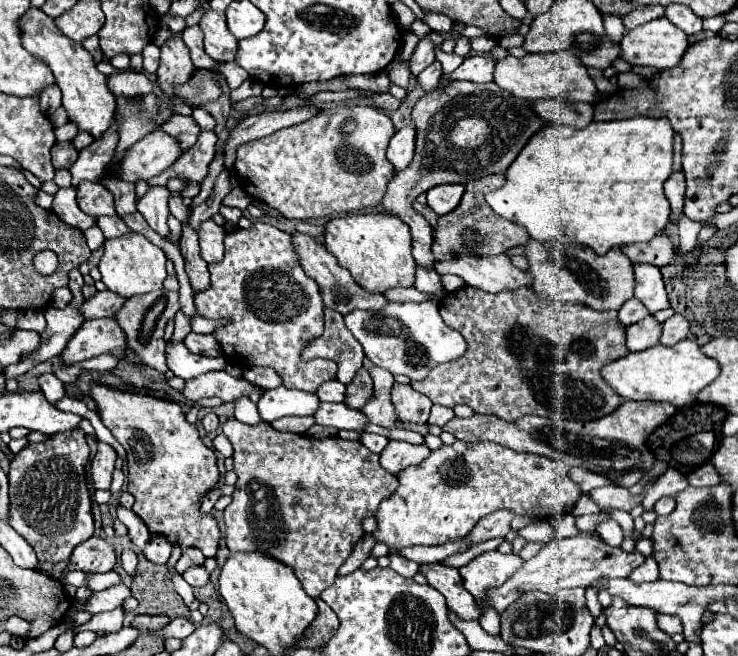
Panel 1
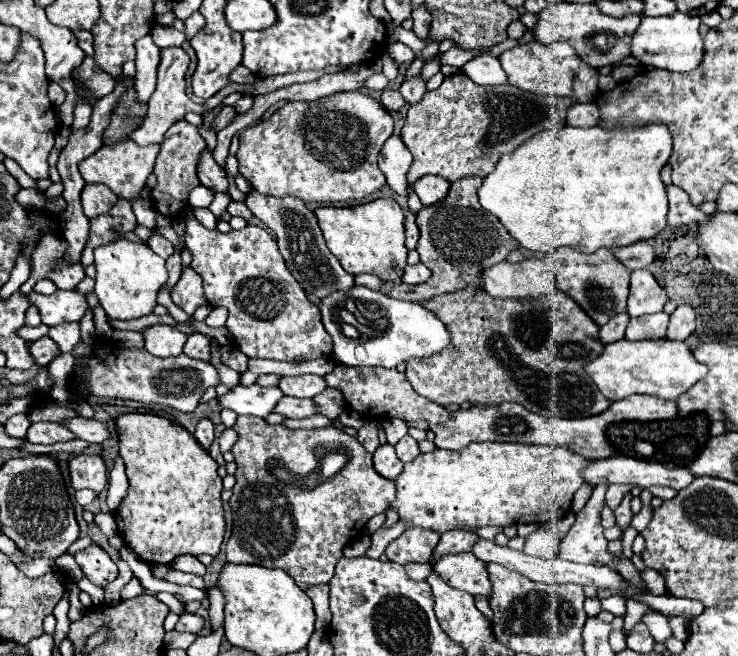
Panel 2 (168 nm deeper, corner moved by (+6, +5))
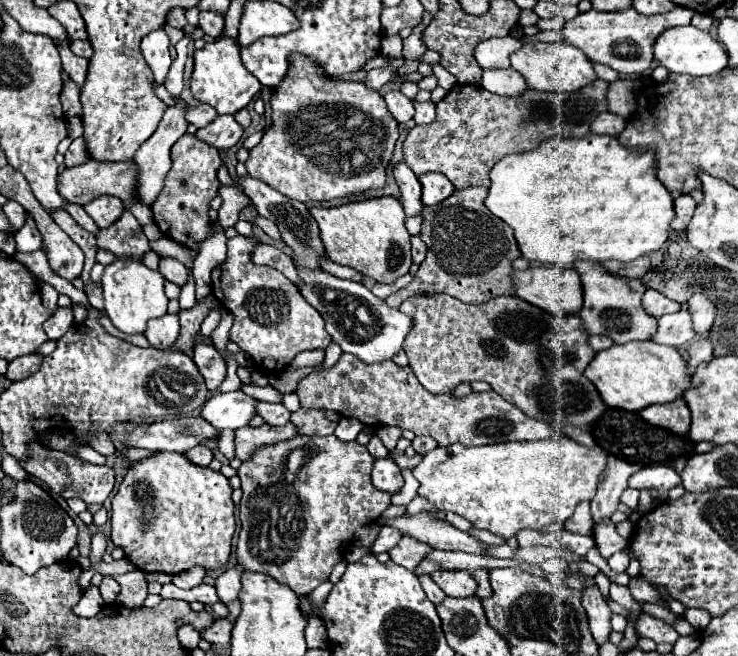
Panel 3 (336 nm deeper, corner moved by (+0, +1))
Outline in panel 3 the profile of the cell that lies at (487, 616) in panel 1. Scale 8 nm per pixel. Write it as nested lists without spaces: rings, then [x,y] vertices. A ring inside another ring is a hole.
[[[433,572],[433,582],[453,598],[473,596],[477,590],[477,582],[469,572]]]

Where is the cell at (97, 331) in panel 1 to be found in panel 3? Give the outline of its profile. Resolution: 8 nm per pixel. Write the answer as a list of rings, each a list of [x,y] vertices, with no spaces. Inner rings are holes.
[[[25,354],[25,356],[19,356],[17,360],[13,360],[5,372],[5,378],[11,380],[11,382],[17,382],[17,380],[23,380],[27,376],[31,376],[33,372],[37,372],[41,364],[41,358],[37,354]]]

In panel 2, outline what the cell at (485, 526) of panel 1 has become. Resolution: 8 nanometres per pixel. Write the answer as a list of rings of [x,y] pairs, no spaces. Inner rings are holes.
[[[451,530],[445,532],[439,540],[439,544],[433,550],[433,558],[441,558],[445,554],[459,554],[459,552],[471,552],[473,544],[477,544],[475,540],[479,540],[477,532],[471,530]]]

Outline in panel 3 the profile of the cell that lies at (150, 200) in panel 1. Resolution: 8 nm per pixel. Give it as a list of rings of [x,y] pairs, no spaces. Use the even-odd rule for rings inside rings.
[[[161,258],[159,272],[163,274],[165,280],[169,280],[169,282],[173,282],[177,286],[187,284],[187,268],[181,262],[177,262],[175,258]]]

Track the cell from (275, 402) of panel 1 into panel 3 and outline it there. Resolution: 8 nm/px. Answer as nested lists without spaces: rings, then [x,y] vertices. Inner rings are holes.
[[[241,390],[237,392],[215,392],[207,398],[201,408],[201,418],[205,418],[215,428],[243,428],[255,416],[255,400]]]

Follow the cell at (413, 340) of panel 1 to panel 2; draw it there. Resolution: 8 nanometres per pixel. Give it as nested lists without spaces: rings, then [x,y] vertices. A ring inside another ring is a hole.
[[[355,286],[351,292],[333,292],[321,300],[325,330],[333,336],[333,356],[347,366],[397,368],[413,358],[425,360],[439,354],[451,342],[451,332],[425,306],[395,300],[383,292]]]

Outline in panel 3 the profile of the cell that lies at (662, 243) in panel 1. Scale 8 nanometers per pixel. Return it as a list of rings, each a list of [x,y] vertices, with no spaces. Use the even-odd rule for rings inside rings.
[[[641,256],[641,260],[633,260],[629,264],[617,264],[617,260],[609,260],[609,262],[601,262],[601,266],[615,276],[625,276],[625,278],[641,278],[649,268],[649,258]]]

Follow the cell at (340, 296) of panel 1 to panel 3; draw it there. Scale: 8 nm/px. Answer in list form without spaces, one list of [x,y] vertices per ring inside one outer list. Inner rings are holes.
[[[237,176],[237,184],[241,186],[241,190],[251,198],[251,202],[257,206],[257,212],[259,216],[265,216],[269,220],[273,220],[281,234],[283,234],[283,240],[285,244],[293,250],[293,262],[295,264],[309,264],[309,268],[319,268],[319,258],[325,256],[325,250],[323,250],[323,244],[321,244],[321,238],[319,238],[319,228],[317,228],[317,222],[313,220],[313,216],[309,214],[307,206],[303,202],[297,202],[297,200],[289,200],[281,194],[277,194],[273,188],[269,188],[265,182],[257,180],[257,178],[251,178],[251,176],[245,176],[245,178],[239,178]]]

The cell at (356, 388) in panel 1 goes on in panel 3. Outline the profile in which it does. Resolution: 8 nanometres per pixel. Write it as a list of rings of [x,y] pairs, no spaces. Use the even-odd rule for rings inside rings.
[[[299,408],[291,414],[289,420],[295,424],[299,436],[329,436],[337,426],[335,422],[329,422],[325,418],[325,410]]]

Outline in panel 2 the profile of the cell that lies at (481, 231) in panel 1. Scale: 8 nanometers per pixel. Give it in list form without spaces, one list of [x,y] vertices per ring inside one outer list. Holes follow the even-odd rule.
[[[467,176],[463,180],[457,180],[451,184],[451,190],[447,194],[447,198],[443,202],[437,202],[435,206],[425,206],[417,212],[417,226],[421,230],[421,238],[417,244],[417,252],[421,256],[421,262],[433,272],[433,276],[425,282],[425,284],[417,284],[417,286],[409,286],[409,284],[397,284],[389,296],[395,296],[397,300],[411,300],[411,302],[427,302],[433,296],[445,294],[445,292],[453,292],[463,288],[465,284],[475,284],[481,288],[479,284],[479,272],[487,266],[487,264],[495,264],[495,262],[503,262],[507,258],[509,252],[513,252],[515,248],[519,248],[519,242],[507,232],[507,228],[499,222],[497,216],[491,216],[489,212],[485,212],[477,200],[477,188],[481,186],[483,178],[479,176]]]

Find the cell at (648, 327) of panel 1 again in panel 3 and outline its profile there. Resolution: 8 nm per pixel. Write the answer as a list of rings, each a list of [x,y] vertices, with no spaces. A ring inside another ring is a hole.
[[[679,310],[677,314],[667,314],[659,318],[659,330],[657,336],[653,336],[653,342],[667,346],[683,346],[695,338],[697,334],[693,330],[691,314],[687,310]]]

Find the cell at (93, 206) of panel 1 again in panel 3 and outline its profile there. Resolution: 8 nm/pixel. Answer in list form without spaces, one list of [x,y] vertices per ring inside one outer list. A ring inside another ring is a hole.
[[[99,196],[97,200],[85,204],[85,212],[95,220],[99,228],[109,228],[113,220],[117,220],[123,214],[125,206],[115,196]]]

